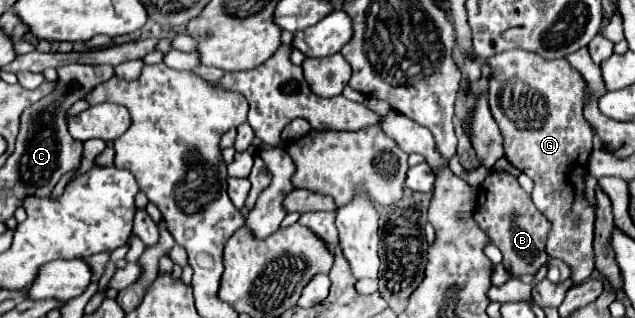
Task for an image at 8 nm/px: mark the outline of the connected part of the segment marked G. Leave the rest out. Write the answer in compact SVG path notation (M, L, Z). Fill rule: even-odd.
M523 50L495 54L487 64L491 68L487 96L491 96L491 114L505 138L505 158L535 182L533 202L551 222L549 258L561 258L571 268L573 284L581 284L595 270L595 210L587 208L581 182L593 150L593 130L583 118L585 80L567 60L543 60ZM513 82L523 82L529 88L513 88Z

